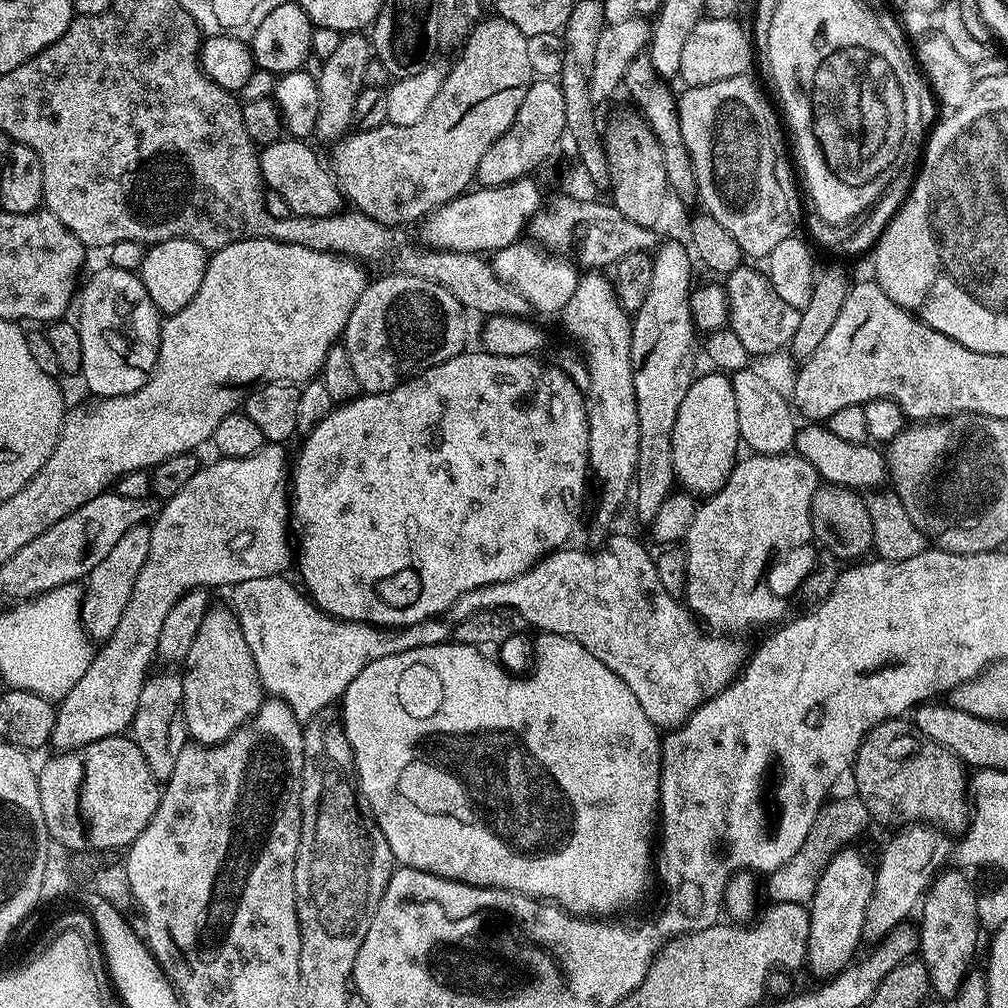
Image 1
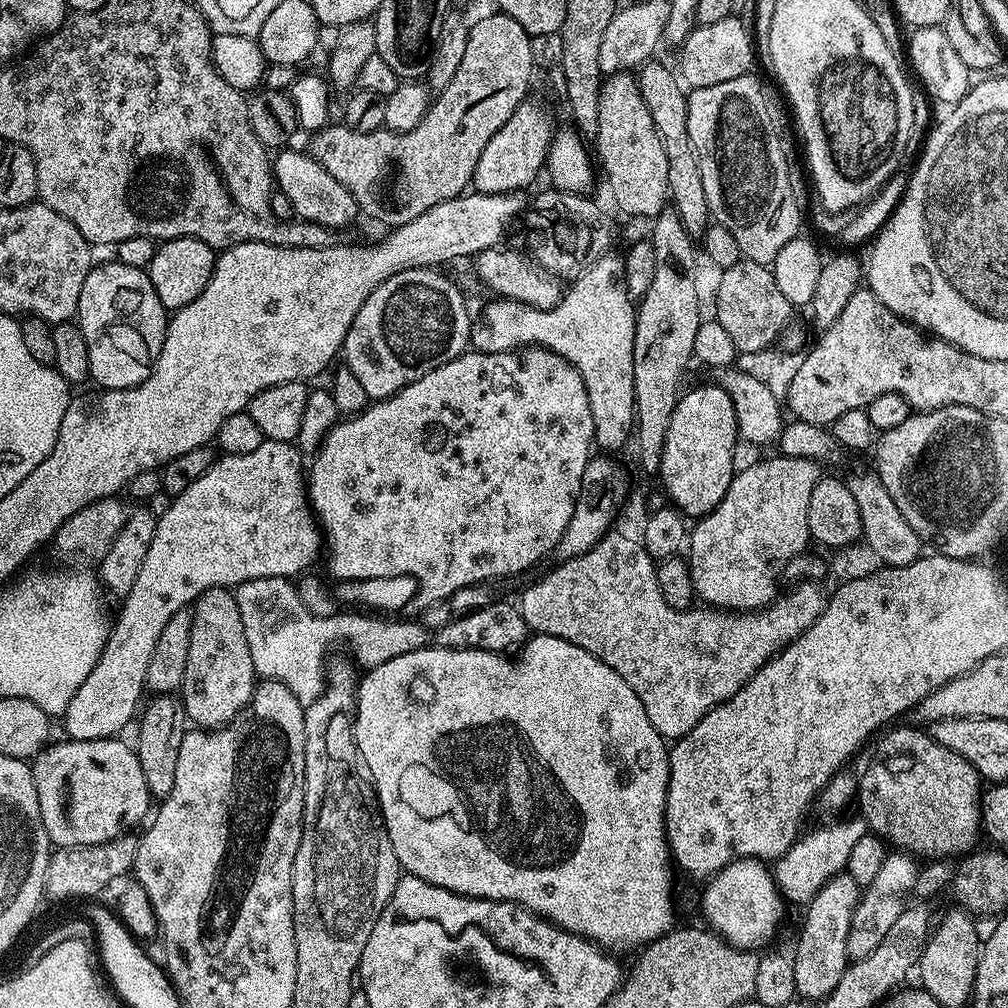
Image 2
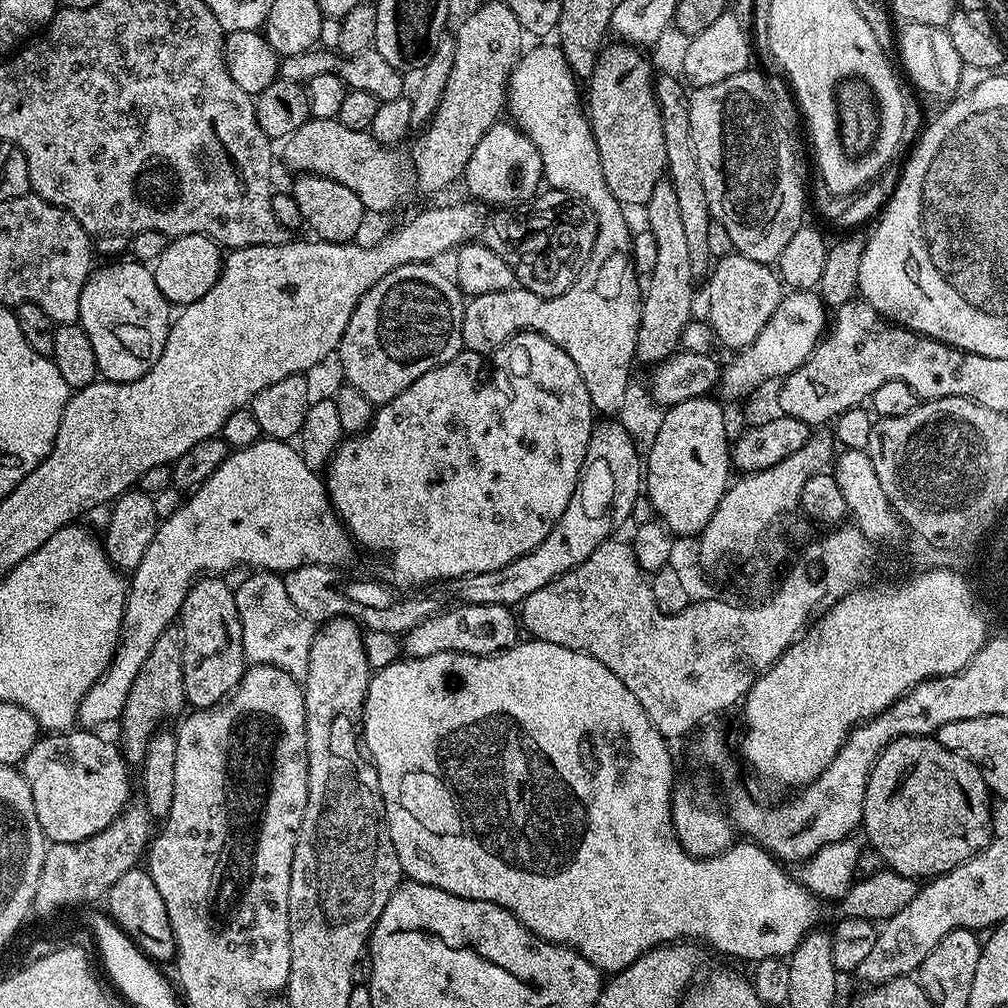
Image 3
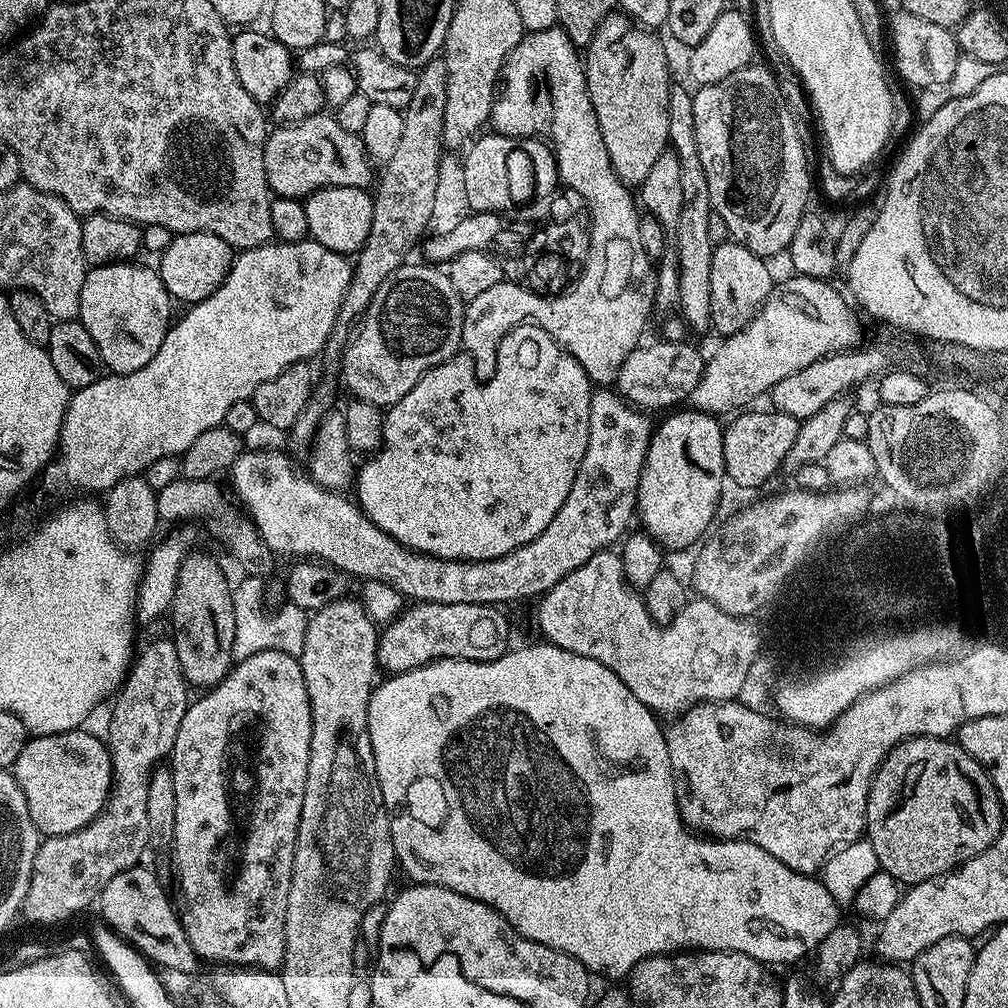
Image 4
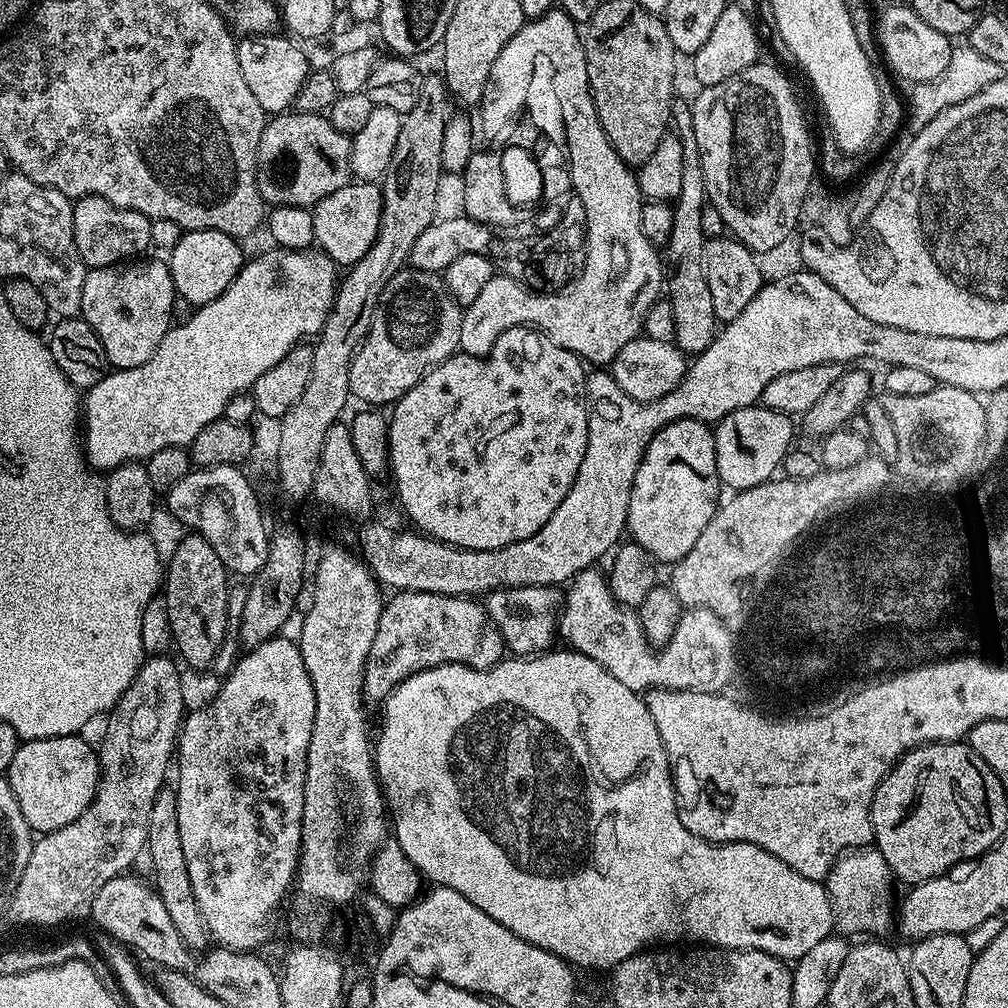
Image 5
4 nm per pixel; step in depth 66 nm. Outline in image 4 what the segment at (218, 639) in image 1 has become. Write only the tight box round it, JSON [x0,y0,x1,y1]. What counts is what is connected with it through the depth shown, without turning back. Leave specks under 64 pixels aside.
[170,551,234,690]

